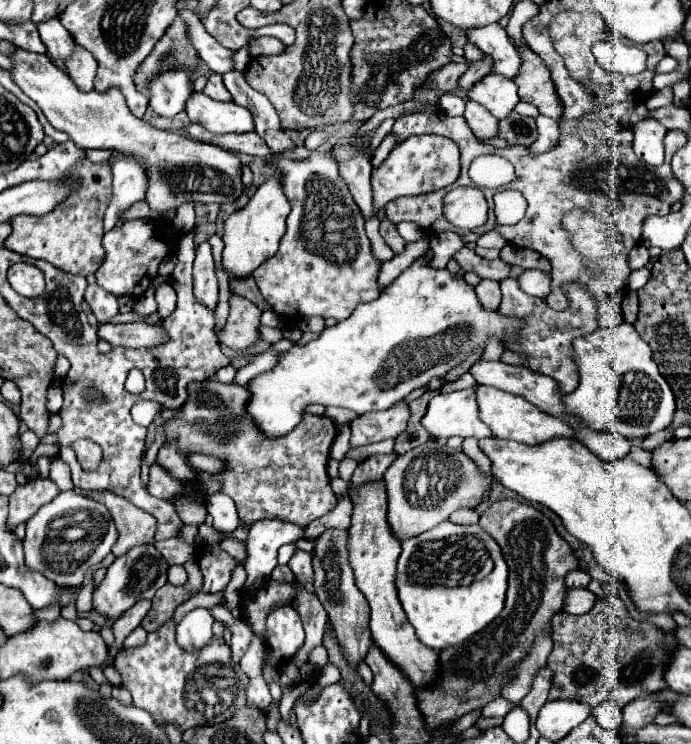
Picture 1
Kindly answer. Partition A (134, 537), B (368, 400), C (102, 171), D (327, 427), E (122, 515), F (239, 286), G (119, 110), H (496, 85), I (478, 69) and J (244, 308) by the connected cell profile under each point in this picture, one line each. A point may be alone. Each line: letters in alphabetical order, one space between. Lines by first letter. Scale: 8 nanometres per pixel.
A E
B
C
D
F
G
H
I
J

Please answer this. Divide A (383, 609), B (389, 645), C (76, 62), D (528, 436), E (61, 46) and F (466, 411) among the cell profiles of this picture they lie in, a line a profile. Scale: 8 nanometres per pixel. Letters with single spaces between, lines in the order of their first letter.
A B
C
D
E
F

